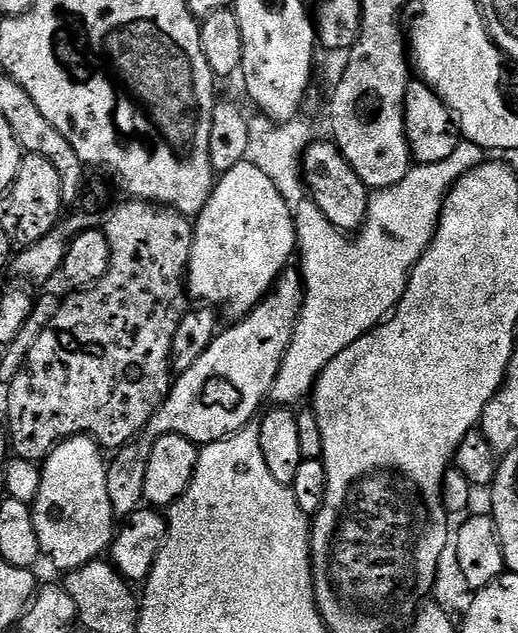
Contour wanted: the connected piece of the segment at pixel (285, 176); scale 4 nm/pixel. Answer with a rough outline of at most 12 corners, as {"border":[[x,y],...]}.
{"border":[[297,116],[248,119],[246,160],[266,172],[298,221],[312,126]]}

